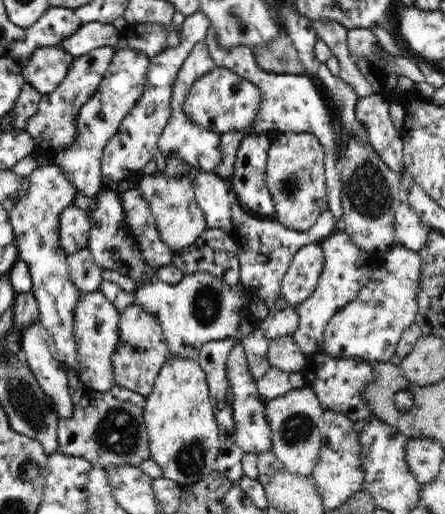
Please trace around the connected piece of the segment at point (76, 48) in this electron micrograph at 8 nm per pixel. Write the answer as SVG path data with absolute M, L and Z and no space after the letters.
M91 21L81 24L70 36L62 38L57 46L72 56L80 56L92 52L94 48L112 47L112 44L118 42L118 33L111 23Z

